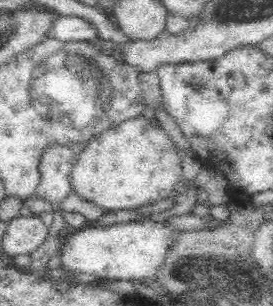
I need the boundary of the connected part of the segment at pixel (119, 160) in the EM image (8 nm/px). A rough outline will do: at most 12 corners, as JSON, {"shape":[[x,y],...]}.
{"shape":[[142,114],[95,135],[72,184],[105,210],[174,199],[178,149]]}

